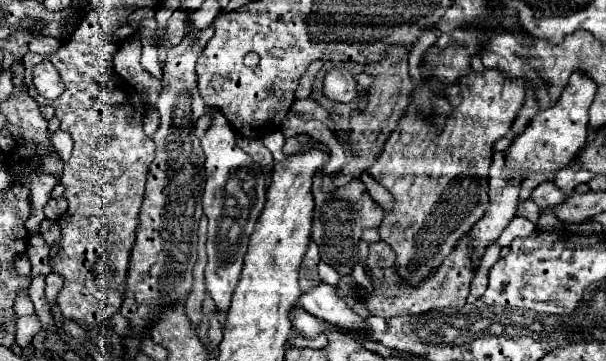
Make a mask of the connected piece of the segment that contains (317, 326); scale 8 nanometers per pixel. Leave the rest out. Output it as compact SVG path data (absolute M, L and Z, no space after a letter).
M300 307L292 309L290 321L294 325L294 333L298 333L302 337L308 337L308 339L314 339L314 337L318 337L320 333L326 333L326 331L340 331L334 325L328 325L326 321L320 321L318 317L312 317L308 311L304 311Z

